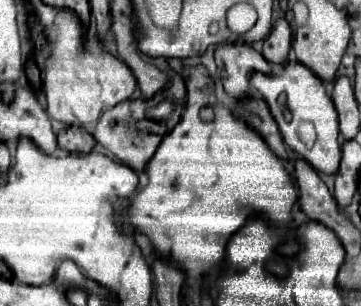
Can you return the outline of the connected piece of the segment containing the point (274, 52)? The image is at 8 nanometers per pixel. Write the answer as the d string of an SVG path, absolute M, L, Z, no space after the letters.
M278 18L272 24L272 30L270 30L270 34L266 36L266 40L262 44L264 58L270 60L270 62L276 62L276 64L284 64L286 58L288 58L290 42L292 42L290 22L286 18Z

